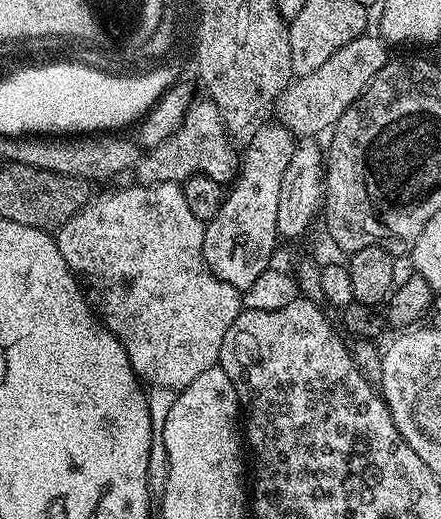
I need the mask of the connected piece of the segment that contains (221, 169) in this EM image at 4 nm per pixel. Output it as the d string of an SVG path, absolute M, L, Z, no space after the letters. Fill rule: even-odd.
M208 99L194 100L180 127L166 141L142 156L135 168L136 180L143 185L158 185L168 181L183 183L189 177L207 175L222 187L228 186L236 178L239 168L239 149L229 140L231 134L219 115L219 107Z

